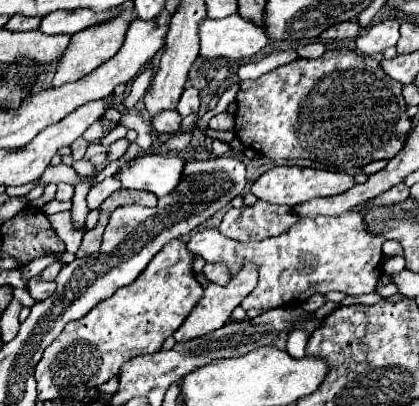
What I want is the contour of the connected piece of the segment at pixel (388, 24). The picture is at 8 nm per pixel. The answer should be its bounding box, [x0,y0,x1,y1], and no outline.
[357,19,401,57]

